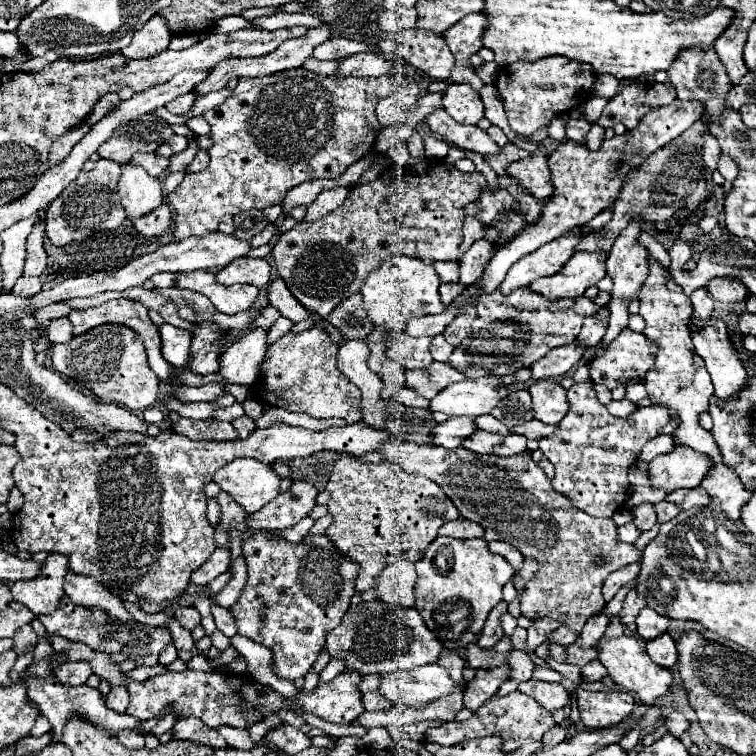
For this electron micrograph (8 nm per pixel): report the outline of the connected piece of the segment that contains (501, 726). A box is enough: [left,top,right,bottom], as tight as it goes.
[426,692,556,746]

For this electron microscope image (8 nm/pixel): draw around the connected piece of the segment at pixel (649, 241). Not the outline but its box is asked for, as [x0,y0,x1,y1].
[639,232,672,279]

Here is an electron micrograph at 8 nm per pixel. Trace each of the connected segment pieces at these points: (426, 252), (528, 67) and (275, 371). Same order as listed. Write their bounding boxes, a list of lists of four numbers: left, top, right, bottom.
[[272,162,486,318],[496,56,594,136],[252,328,362,424]]

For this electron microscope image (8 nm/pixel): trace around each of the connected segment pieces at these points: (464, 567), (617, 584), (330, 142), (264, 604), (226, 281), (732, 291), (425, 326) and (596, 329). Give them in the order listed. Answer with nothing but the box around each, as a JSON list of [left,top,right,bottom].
[[416,536,514,648],[602,560,640,602],[168,68,404,240],[216,492,358,680],[216,258,270,288],[706,278,748,304],[406,304,458,336],[578,306,610,348]]

